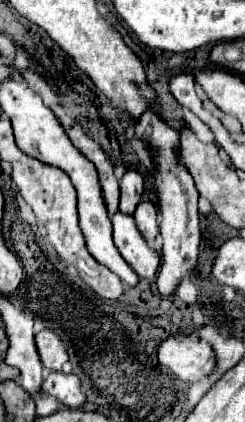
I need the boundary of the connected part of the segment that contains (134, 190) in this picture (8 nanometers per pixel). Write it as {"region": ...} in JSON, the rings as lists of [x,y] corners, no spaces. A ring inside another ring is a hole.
{"region":[[[127,169],[125,177],[121,179],[119,185],[121,185],[119,211],[125,215],[133,215],[137,203],[141,201],[141,195],[143,195],[143,177],[137,171]]]}

